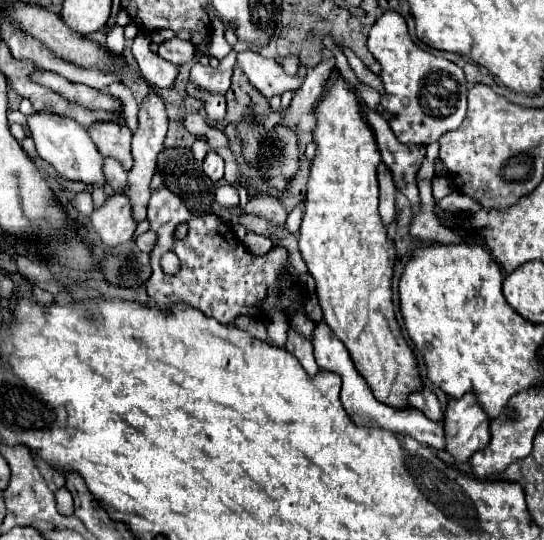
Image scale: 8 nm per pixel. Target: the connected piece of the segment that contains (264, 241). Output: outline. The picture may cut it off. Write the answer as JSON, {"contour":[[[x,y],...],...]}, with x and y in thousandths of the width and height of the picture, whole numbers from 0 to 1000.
{"contour":[[[463,430],[452,433],[452,441],[445,444],[445,452],[452,456],[452,463],[460,463],[460,467],[471,470],[471,474],[493,470],[493,463],[504,456],[493,441],[485,441],[485,437],[471,437],[471,433],[463,433]]]}

